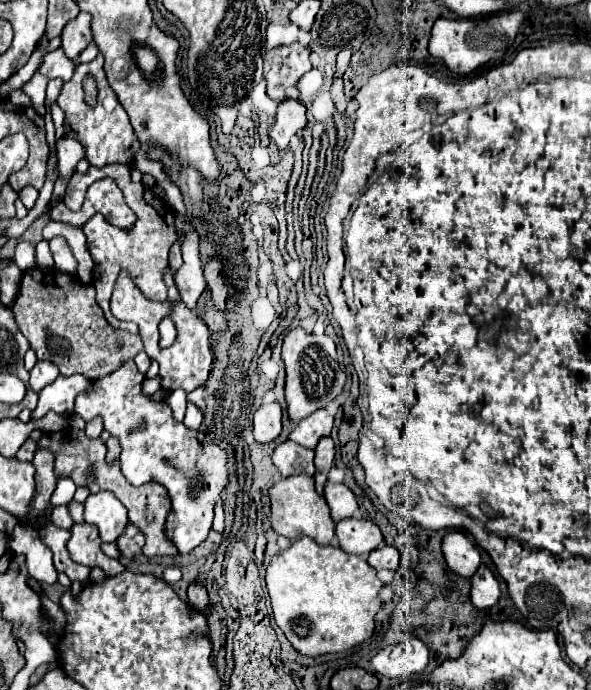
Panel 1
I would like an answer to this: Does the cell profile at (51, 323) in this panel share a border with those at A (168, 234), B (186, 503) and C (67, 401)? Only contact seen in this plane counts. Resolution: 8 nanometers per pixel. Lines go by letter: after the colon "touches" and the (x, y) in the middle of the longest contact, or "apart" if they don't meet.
A: touches (105, 316)
B: touches (113, 370)
C: touches (76, 373)

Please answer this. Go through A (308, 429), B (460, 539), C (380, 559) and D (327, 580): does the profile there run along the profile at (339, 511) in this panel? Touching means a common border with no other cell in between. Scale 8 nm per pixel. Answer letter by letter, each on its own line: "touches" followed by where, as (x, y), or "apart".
A: apart
B: apart
C: apart
D: apart

